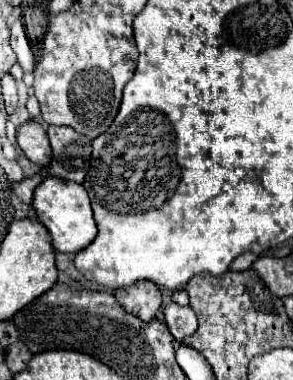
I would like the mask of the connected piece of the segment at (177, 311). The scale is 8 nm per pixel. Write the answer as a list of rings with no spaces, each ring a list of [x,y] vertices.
[[[170,302],[164,310],[164,320],[172,332],[172,336],[182,342],[186,336],[194,334],[198,328],[198,320],[196,314],[188,308],[188,306],[178,306],[174,302]]]

